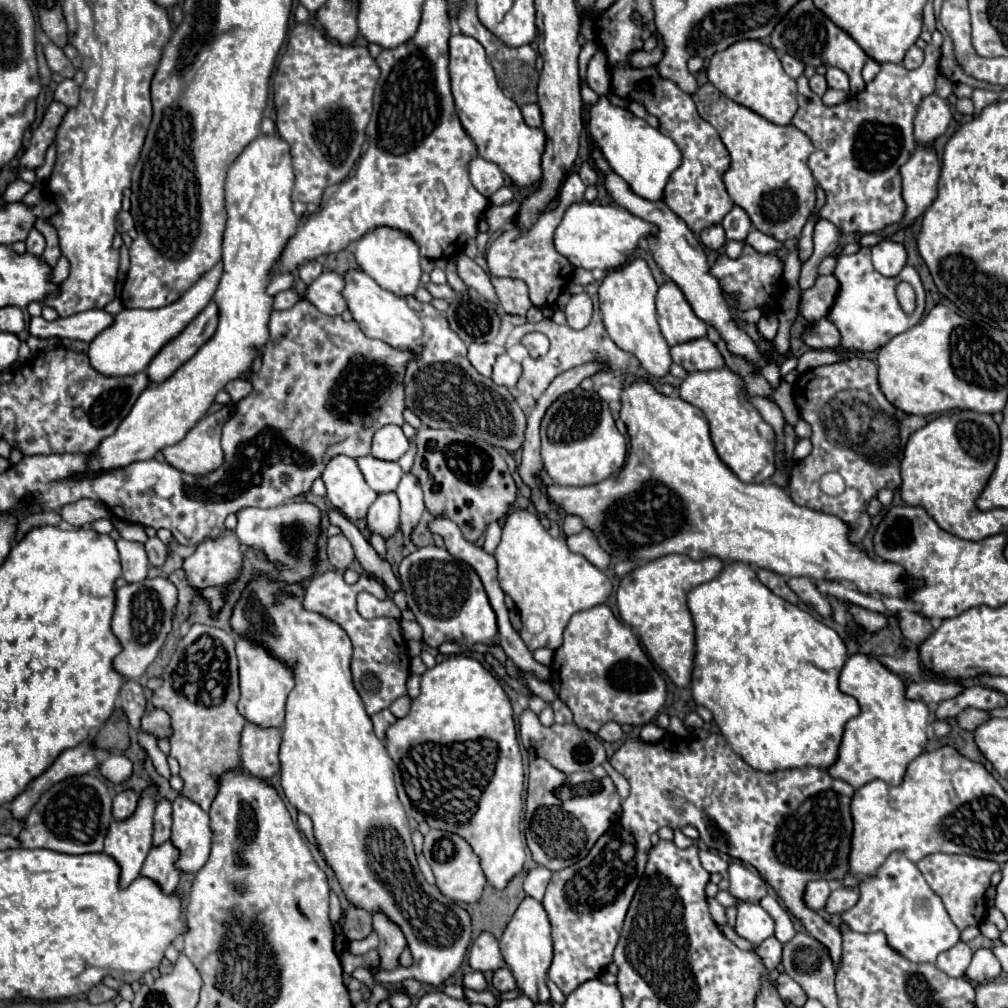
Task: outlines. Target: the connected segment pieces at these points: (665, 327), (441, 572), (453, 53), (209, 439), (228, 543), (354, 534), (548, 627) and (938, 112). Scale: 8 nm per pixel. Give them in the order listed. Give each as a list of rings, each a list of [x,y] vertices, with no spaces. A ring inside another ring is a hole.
[[[664,282],[656,294],[658,324],[670,346],[706,336],[706,324],[696,318],[682,290],[674,282]]]
[[[424,546],[408,554],[400,562],[400,582],[408,600],[408,608],[414,612],[416,622],[424,630],[424,642],[430,648],[438,648],[444,642],[468,644],[498,644],[498,622],[490,606],[486,590],[474,568],[454,556],[446,548]]]
[[[464,34],[450,38],[450,80],[458,118],[466,134],[478,146],[478,156],[498,164],[518,186],[532,186],[538,182],[542,176],[540,156],[544,152],[544,132],[540,128],[530,128],[518,104],[504,96],[494,68],[488,64],[484,46],[476,38]]]
[[[220,408],[202,418],[178,444],[162,450],[166,462],[182,472],[204,476],[224,464],[224,450],[220,446],[220,432],[230,416],[230,408]]]
[[[230,532],[230,534],[220,534],[216,538],[208,538],[204,540],[196,552],[184,560],[184,570],[188,574],[188,582],[190,586],[202,590],[202,596],[208,598],[210,606],[214,612],[218,612],[224,604],[224,584],[228,584],[230,580],[234,580],[238,576],[238,570],[240,570],[240,564],[242,564],[242,552],[240,552],[240,542],[236,540],[236,536]]]
[[[328,510],[326,514],[328,514],[328,518],[330,518],[330,524],[338,526],[338,528],[342,530],[342,534],[350,540],[350,544],[352,544],[352,548],[354,548],[354,554],[356,554],[356,560],[362,564],[362,568],[364,568],[370,576],[382,580],[384,586],[386,586],[392,594],[398,592],[398,590],[400,590],[398,578],[394,576],[390,564],[388,564],[384,558],[380,558],[380,556],[376,554],[376,550],[370,546],[368,538],[366,538],[340,510]]]
[[[514,510],[506,516],[502,540],[494,558],[498,562],[498,582],[520,612],[520,638],[530,652],[536,648],[556,650],[562,644],[562,632],[572,614],[602,604],[612,592],[606,574],[584,556],[574,554],[564,536],[552,538],[530,510]]]
[[[938,94],[926,96],[914,118],[914,138],[918,144],[932,144],[940,134],[946,132],[952,112]]]

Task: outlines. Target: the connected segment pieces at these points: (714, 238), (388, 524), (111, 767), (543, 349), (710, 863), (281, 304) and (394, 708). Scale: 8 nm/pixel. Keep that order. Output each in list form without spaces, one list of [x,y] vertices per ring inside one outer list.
[[[718,224],[718,226],[712,226],[712,228],[706,228],[706,230],[700,234],[700,240],[702,240],[702,244],[704,244],[706,248],[710,248],[710,250],[720,250],[720,248],[724,246],[724,242],[726,242],[724,230],[722,230],[720,224]]]
[[[384,492],[378,494],[374,504],[368,510],[368,530],[378,532],[384,538],[390,538],[398,528],[398,516],[400,516],[400,502],[396,492]]]
[[[108,752],[100,762],[100,774],[112,784],[124,784],[132,776],[132,762],[122,752]]]
[[[540,332],[526,334],[522,338],[522,344],[528,348],[530,356],[536,356],[536,358],[540,358],[540,356],[544,356],[548,352],[548,338],[544,334],[540,334]]]
[[[700,850],[700,862],[708,872],[726,872],[728,868],[728,864],[720,856],[712,854],[710,850]]]
[[[292,290],[280,292],[280,294],[276,294],[276,296],[274,296],[272,310],[286,310],[286,308],[292,308],[298,300],[300,300],[300,296],[298,296],[298,294],[294,294]]]
[[[406,694],[406,696],[400,696],[400,698],[396,698],[392,704],[390,704],[390,712],[396,716],[396,718],[400,718],[400,716],[406,716],[408,714],[408,708],[410,708],[410,696]]]

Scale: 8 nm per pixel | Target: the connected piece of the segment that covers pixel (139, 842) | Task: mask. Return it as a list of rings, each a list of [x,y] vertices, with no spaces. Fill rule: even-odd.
[[[154,788],[146,790],[142,800],[138,802],[138,808],[134,812],[132,818],[128,818],[126,822],[112,822],[110,824],[110,832],[106,836],[104,842],[104,854],[108,854],[110,858],[114,858],[120,866],[120,888],[128,888],[140,874],[140,868],[152,848],[152,816],[154,816]]]

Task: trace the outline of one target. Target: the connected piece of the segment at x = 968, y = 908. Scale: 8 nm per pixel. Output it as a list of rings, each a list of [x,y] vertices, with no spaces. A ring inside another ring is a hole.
[[[930,854],[916,866],[926,878],[928,886],[942,898],[948,916],[958,930],[980,924],[986,918],[986,890],[990,888],[990,876],[1000,870],[998,862],[966,854]]]

